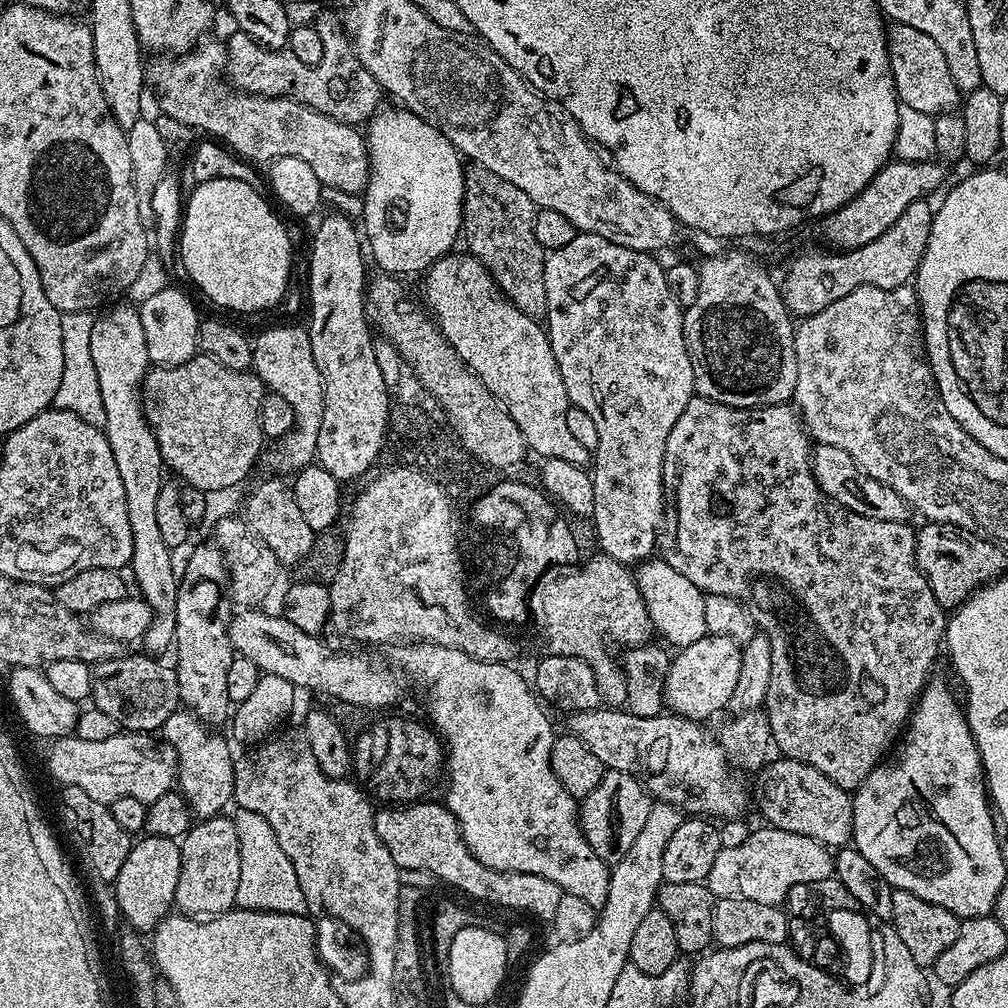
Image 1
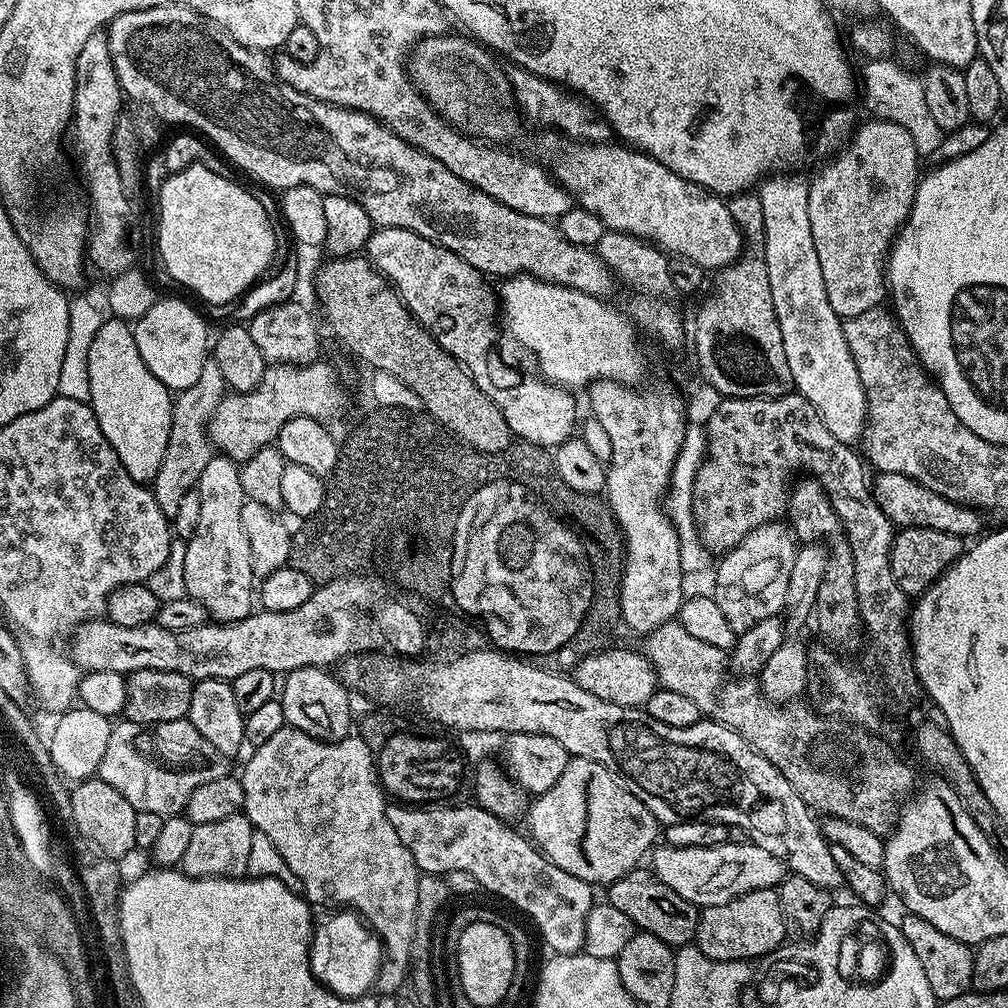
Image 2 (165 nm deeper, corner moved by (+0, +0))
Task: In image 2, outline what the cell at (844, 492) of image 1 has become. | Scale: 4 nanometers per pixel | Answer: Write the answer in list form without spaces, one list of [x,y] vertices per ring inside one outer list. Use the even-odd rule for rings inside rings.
[[[881,472],[871,481],[870,487],[873,498],[880,503],[882,514],[886,514],[886,518],[890,518],[893,525],[900,528],[942,530],[946,534],[961,538],[976,538],[981,535],[980,527],[983,526],[985,517],[977,509],[946,498],[918,483],[914,478],[906,478],[906,474]]]

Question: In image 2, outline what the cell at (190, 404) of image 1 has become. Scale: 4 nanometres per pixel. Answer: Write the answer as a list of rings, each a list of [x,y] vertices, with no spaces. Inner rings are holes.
[[[324,358],[311,364],[268,364],[262,382],[252,392],[225,394],[208,422],[208,439],[231,460],[249,460],[258,450],[275,445],[286,422],[295,416],[321,422],[336,420],[344,412],[344,384]]]

